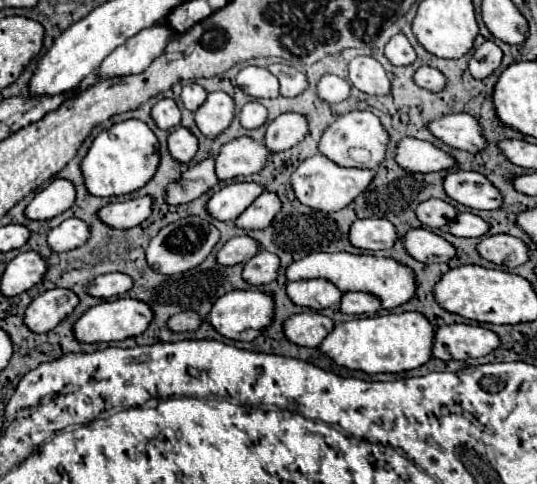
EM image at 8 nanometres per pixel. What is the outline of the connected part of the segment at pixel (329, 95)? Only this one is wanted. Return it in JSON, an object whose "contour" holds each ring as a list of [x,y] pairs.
{"contour":[[[326,74],[320,78],[320,82],[316,86],[316,94],[318,94],[318,98],[322,98],[326,102],[342,102],[350,94],[350,82],[342,80],[334,74]]]}

